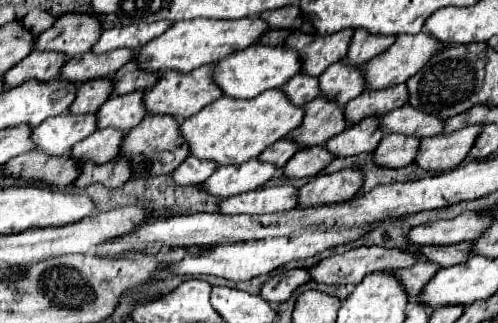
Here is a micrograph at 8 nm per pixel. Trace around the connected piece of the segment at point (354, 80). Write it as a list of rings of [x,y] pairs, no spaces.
[[[335,62],[323,72],[323,76],[319,76],[319,86],[325,96],[335,98],[337,104],[345,106],[365,90],[365,76],[359,66]]]

